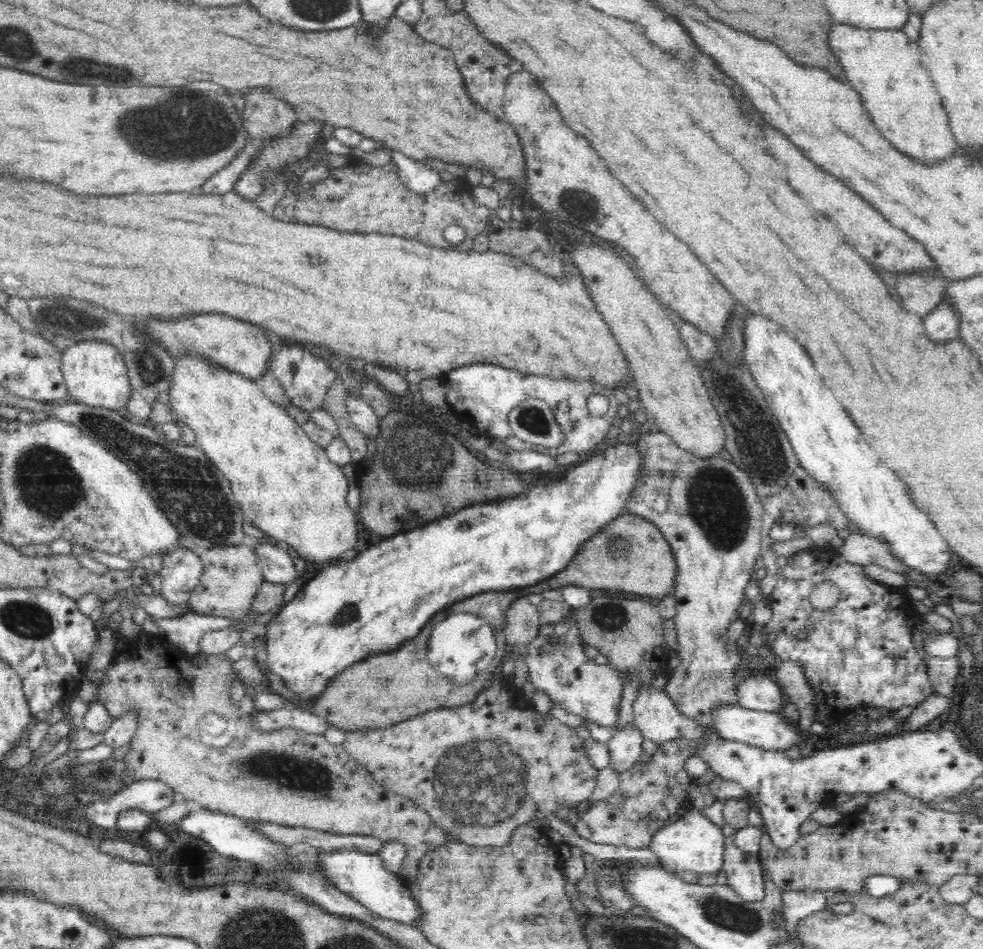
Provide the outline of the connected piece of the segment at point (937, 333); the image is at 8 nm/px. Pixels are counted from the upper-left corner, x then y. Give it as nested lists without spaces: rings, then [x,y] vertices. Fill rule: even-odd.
[[[945,299],[924,320],[926,334],[936,344],[944,344],[944,342],[950,342],[954,338],[959,338],[960,324],[962,322],[959,320],[959,314]]]

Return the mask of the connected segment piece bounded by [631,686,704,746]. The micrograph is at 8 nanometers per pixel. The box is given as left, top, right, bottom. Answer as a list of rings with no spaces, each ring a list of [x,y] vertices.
[[[648,686],[640,689],[636,700],[633,702],[633,713],[634,717],[631,725],[638,727],[644,738],[656,742],[658,746],[664,744],[664,742],[676,740],[676,738],[698,740],[698,738],[704,736],[704,727],[698,721],[680,713],[664,688],[658,687],[655,689]]]

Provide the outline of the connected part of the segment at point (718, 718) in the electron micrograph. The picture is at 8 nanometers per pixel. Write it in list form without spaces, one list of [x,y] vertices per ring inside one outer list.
[[[718,705],[712,709],[711,719],[716,734],[729,741],[743,742],[761,749],[785,751],[794,746],[804,733],[780,712],[764,712],[742,708],[740,705]]]

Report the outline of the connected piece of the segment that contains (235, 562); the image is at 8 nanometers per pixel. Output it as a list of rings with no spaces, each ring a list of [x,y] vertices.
[[[242,545],[222,546],[210,548],[200,552],[203,565],[203,574],[190,596],[186,606],[171,606],[162,595],[147,596],[139,594],[134,599],[134,609],[142,608],[155,618],[178,618],[191,613],[206,615],[222,615],[226,618],[241,619],[249,614],[256,594],[260,591],[261,584],[265,581],[258,558],[253,548]]]

